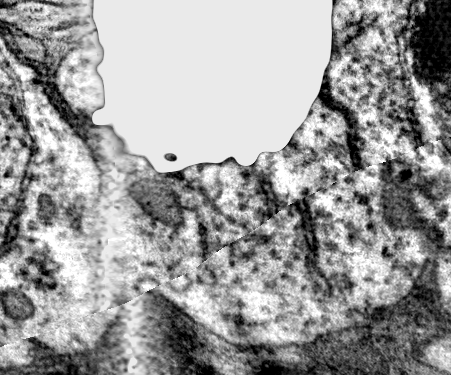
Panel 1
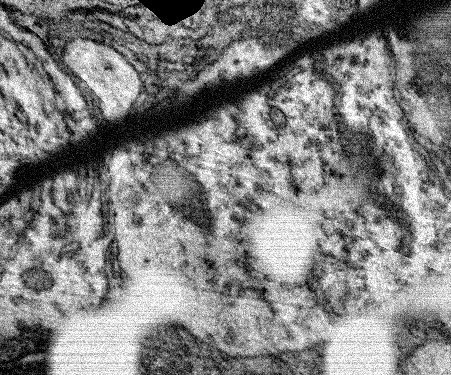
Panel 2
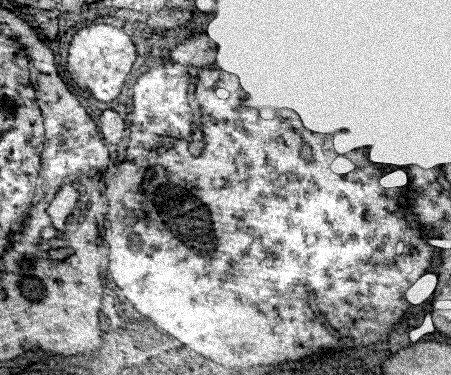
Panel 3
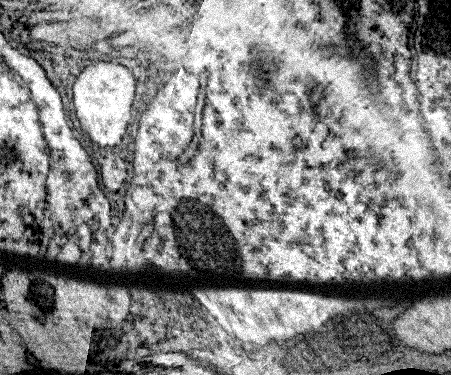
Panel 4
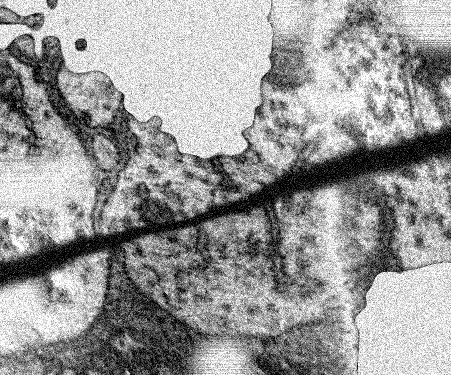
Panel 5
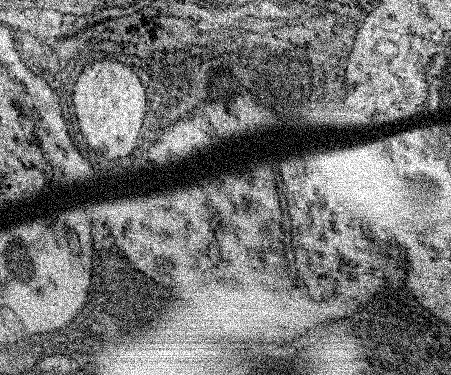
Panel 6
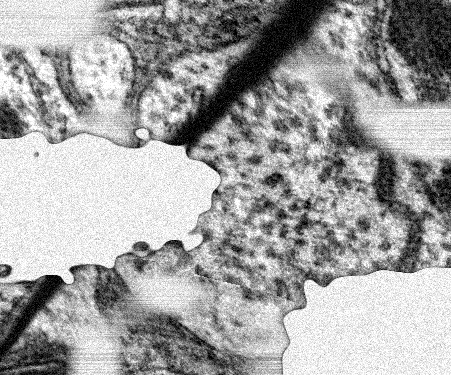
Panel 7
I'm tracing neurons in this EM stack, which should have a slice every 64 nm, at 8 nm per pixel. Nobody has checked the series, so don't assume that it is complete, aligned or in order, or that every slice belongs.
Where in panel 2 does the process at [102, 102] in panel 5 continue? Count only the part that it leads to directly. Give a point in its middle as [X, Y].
[100, 80]

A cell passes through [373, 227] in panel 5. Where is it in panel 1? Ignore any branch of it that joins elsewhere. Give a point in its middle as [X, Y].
[222, 230]

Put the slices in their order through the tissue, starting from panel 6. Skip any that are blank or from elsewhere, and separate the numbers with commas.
6, 5, 1, 2, 3, 7, 4

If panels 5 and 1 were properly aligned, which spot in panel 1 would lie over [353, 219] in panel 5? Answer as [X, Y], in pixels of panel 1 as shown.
[391, 255]

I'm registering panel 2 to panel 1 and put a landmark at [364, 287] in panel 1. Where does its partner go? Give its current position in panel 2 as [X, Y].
[360, 297]

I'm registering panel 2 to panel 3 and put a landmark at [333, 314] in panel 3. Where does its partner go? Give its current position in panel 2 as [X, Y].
[340, 306]

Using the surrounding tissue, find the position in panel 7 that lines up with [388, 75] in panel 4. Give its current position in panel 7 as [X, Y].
[359, 70]

